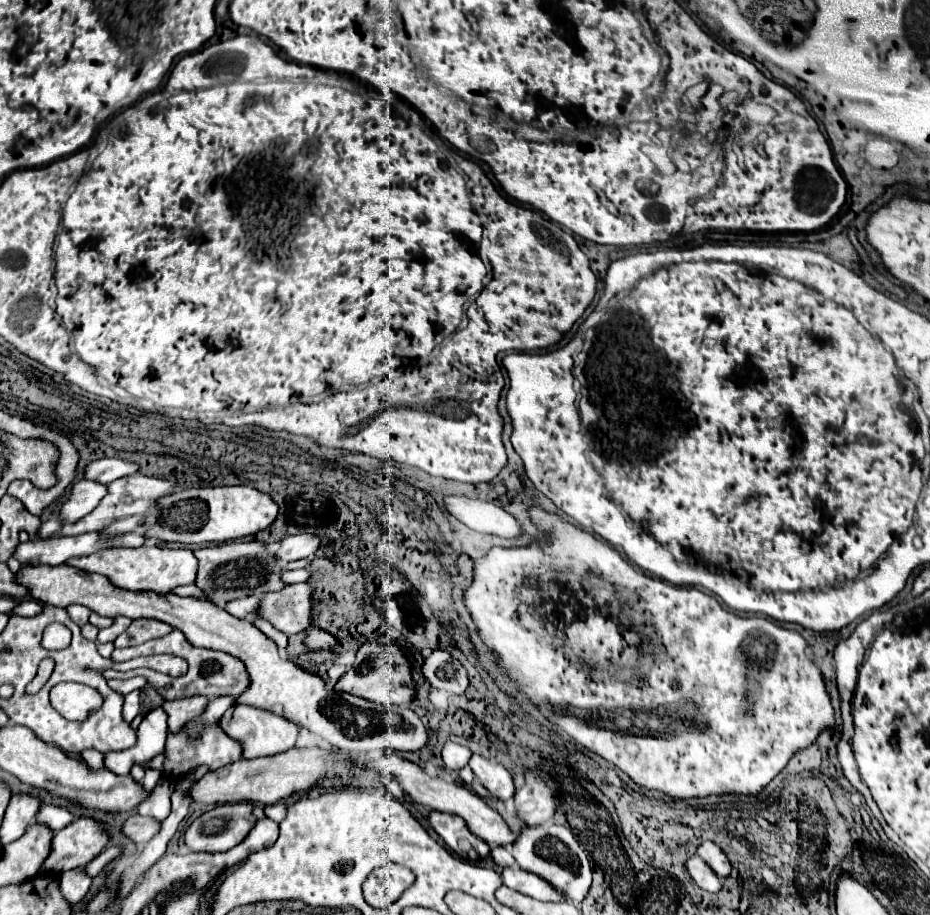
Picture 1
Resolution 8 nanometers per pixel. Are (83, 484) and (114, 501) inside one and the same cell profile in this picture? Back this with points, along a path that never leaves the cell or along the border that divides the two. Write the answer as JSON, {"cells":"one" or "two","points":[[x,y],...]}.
{"cells":"two","points":[[63,525],[77,523],[86,515],[89,515],[100,504],[100,501],[103,500],[103,498],[105,497],[105,494],[107,493],[106,486]]}

